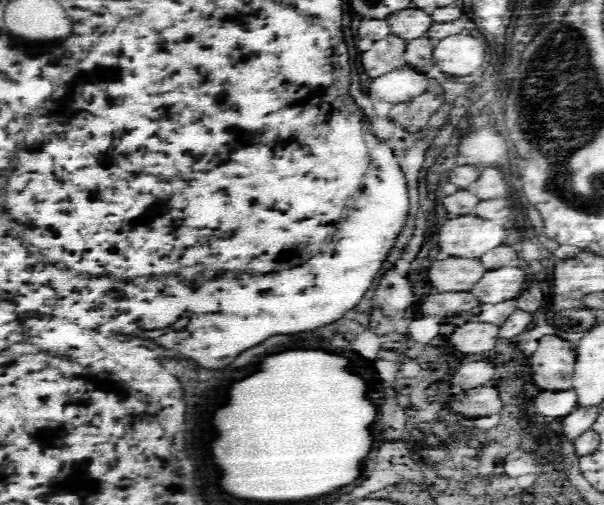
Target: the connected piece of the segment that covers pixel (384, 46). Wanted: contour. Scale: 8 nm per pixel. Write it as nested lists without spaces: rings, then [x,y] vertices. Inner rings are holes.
[[[390,34],[386,40],[376,42],[372,46],[372,50],[362,54],[362,66],[370,78],[378,78],[378,76],[394,72],[394,70],[398,70],[398,66],[406,64],[404,54],[406,54],[406,42],[402,38]]]

